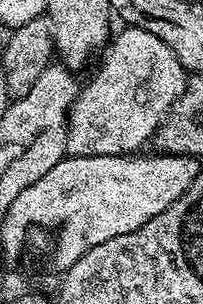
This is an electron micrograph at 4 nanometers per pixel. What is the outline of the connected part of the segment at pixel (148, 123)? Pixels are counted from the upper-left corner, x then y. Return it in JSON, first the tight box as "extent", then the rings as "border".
{"extent":[65,26,187,156],"border":[[[125,26],[122,34],[112,39],[111,45],[104,51],[105,63],[97,70],[97,75],[90,80],[89,83],[80,87],[76,101],[73,102],[72,109],[69,110],[69,135],[67,136],[67,144],[65,145],[65,153],[69,156],[115,156],[116,154],[132,155],[134,152],[140,151],[144,142],[148,143],[156,134],[158,128],[161,127],[169,111],[172,110],[174,104],[179,100],[179,96],[184,92],[187,85],[187,71],[183,68],[183,64],[179,64],[179,60],[175,56],[175,52],[171,52],[171,48],[167,48],[167,44],[163,44],[163,40],[159,40],[159,36],[151,36],[151,32],[143,32],[143,28],[135,28],[134,26]]]}

